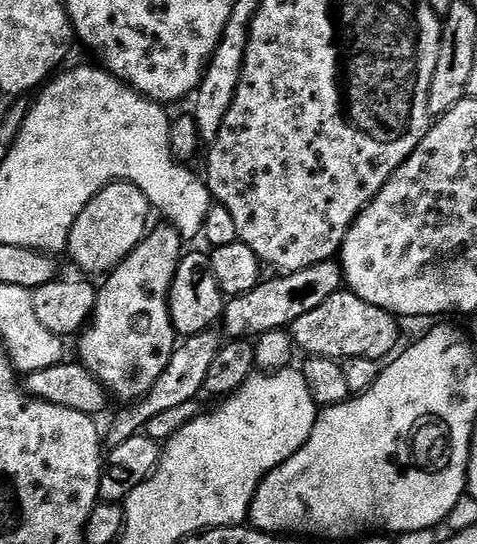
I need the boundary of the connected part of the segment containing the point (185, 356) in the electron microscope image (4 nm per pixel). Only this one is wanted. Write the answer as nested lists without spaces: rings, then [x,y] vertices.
[[[209,329],[197,335],[187,336],[170,357],[170,365],[166,365],[162,377],[158,377],[158,381],[154,381],[154,389],[150,389],[150,393],[146,393],[135,403],[120,409],[124,411],[117,413],[116,420],[109,425],[108,431],[106,427],[107,446],[109,448],[117,447],[122,445],[122,441],[141,434],[145,425],[157,413],[169,411],[177,405],[186,405],[193,402],[197,398],[196,394],[201,394],[204,391],[206,373],[210,373],[210,364],[214,362],[214,357],[218,357],[218,349],[221,346],[222,335],[216,329]]]

